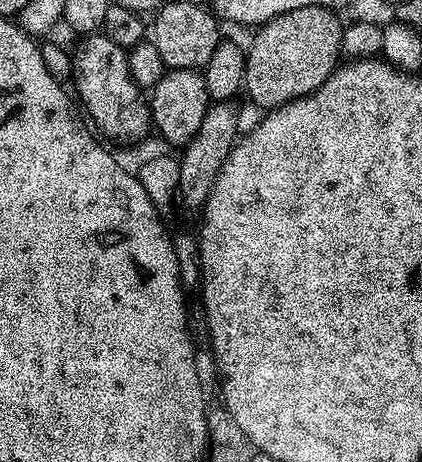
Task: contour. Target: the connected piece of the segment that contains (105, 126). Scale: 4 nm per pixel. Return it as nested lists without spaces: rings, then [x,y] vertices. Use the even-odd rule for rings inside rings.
[[[102,32],[88,34],[80,37],[78,41],[79,47],[74,47],[71,59],[75,69],[73,87],[75,86],[74,93],[77,98],[79,93],[78,101],[81,106],[83,101],[82,109],[86,117],[108,143],[120,142],[121,145],[127,146],[130,142],[141,141],[153,130],[151,107],[144,91],[129,72],[128,51],[113,44],[113,40],[109,40]]]

